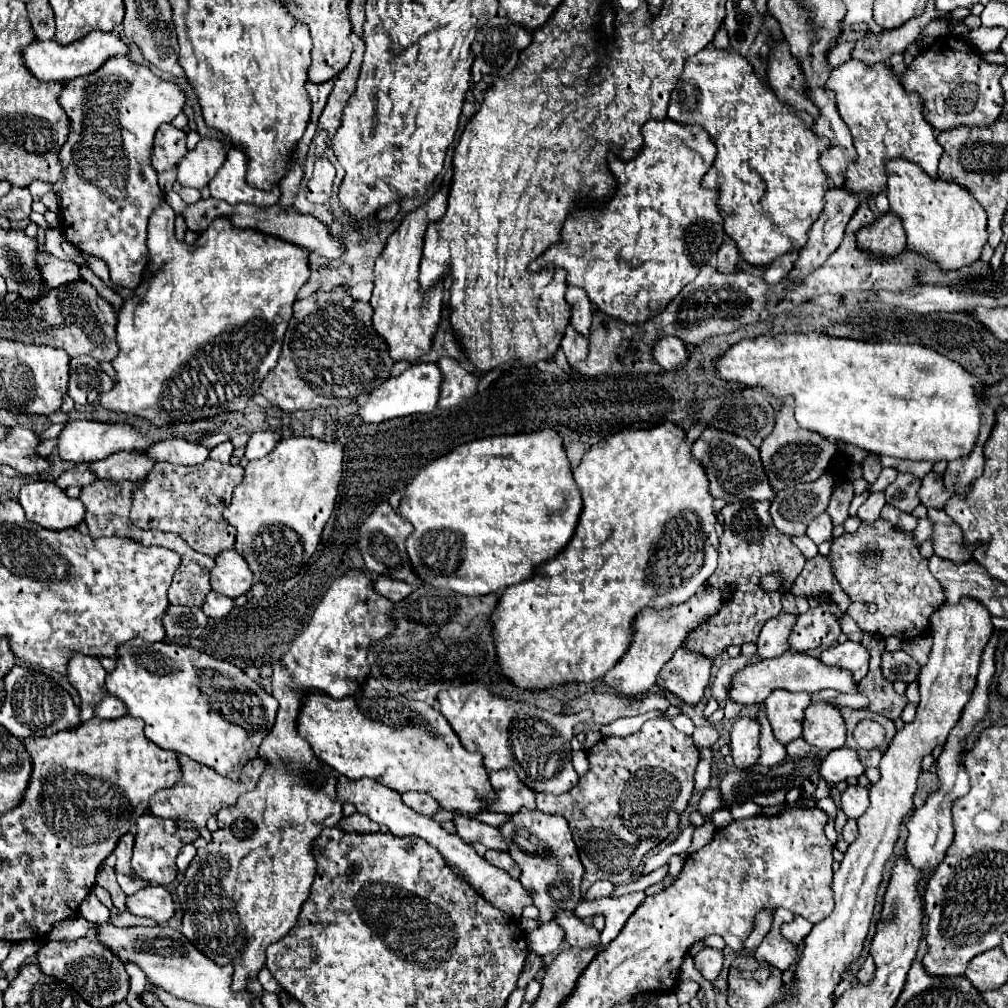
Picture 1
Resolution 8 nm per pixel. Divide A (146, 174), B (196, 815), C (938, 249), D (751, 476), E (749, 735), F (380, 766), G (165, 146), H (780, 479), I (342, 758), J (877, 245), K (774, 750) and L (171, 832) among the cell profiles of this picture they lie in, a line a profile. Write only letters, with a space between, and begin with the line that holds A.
A
B
C
D
E
F I
G
H
J
K
L

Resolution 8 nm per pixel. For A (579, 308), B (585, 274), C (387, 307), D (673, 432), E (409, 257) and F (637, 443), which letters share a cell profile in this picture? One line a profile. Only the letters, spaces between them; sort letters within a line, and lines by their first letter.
A
B
C E
D F

